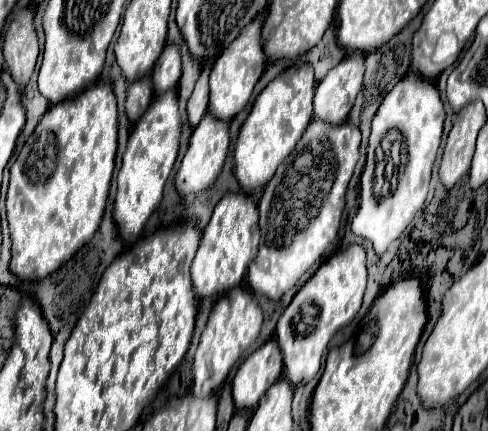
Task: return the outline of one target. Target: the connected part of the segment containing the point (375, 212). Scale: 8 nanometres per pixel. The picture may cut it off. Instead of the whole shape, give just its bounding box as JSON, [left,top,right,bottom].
[351,74,445,254]

